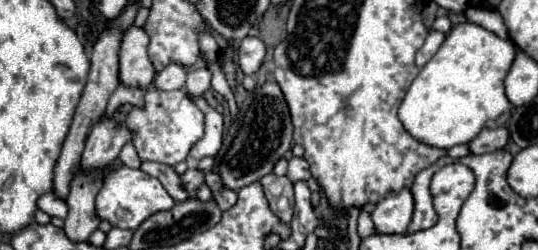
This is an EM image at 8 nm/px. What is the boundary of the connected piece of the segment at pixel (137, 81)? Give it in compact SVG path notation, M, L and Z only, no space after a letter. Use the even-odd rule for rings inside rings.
M133 26L125 32L119 52L119 80L123 86L147 90L153 82L155 68L147 58L147 46L149 36L143 28Z

